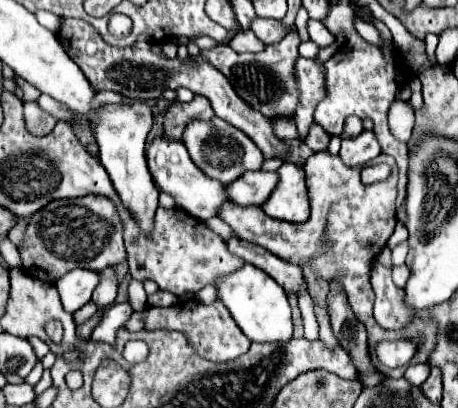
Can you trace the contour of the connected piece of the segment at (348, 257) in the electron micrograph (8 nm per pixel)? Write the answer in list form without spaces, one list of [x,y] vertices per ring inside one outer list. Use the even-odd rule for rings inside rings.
[[[327,151],[313,153],[305,163],[307,187],[309,187],[309,197],[311,197],[311,217],[305,223],[277,221],[273,217],[267,217],[261,211],[261,207],[253,207],[253,205],[241,207],[241,205],[233,205],[233,203],[225,203],[221,207],[219,217],[225,223],[229,223],[229,227],[237,233],[237,237],[265,247],[275,257],[279,257],[287,263],[309,265],[325,281],[341,283],[349,307],[353,309],[355,317],[367,327],[369,357],[375,355],[375,345],[379,341],[418,337],[422,340],[421,349],[418,349],[409,365],[427,363],[427,359],[433,353],[435,343],[437,343],[437,323],[433,319],[415,316],[400,331],[383,329],[373,319],[375,293],[369,283],[371,265],[395,229],[398,184],[398,168],[394,158],[383,153],[379,156],[381,161],[386,161],[392,168],[389,179],[371,183],[371,185],[363,185],[361,177],[359,177],[361,167],[345,167],[339,157],[333,157]],[[335,209],[336,214],[332,211]]]

